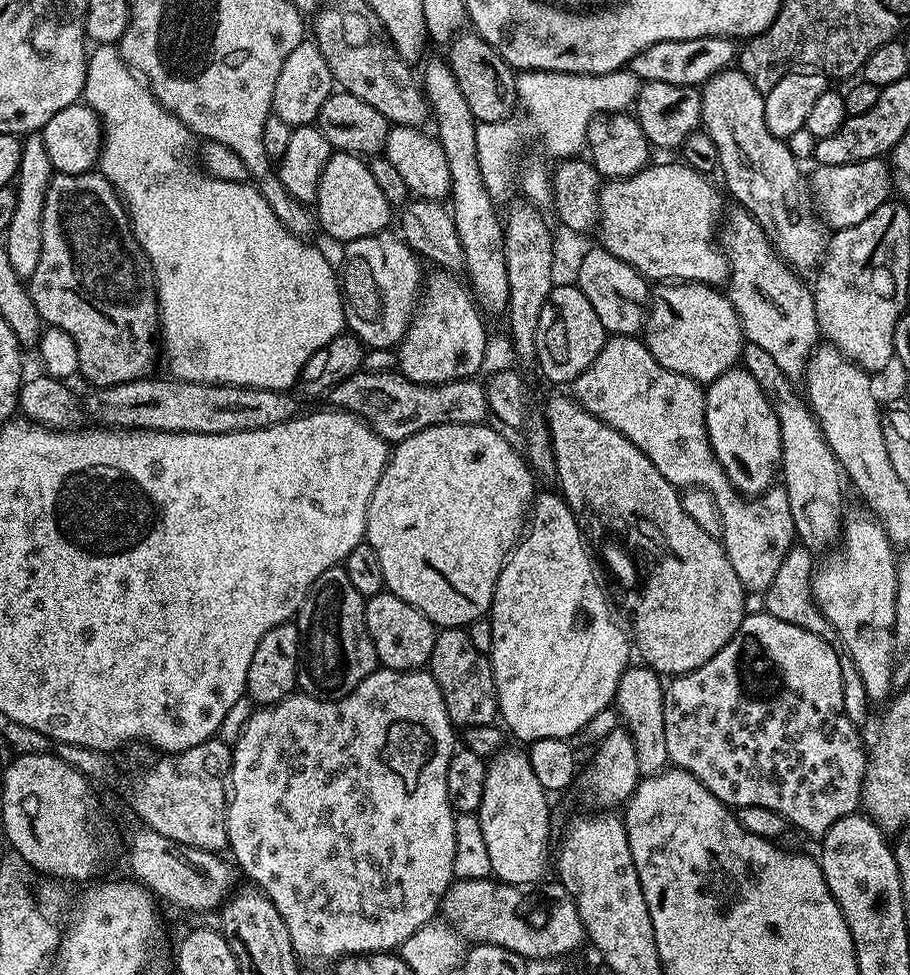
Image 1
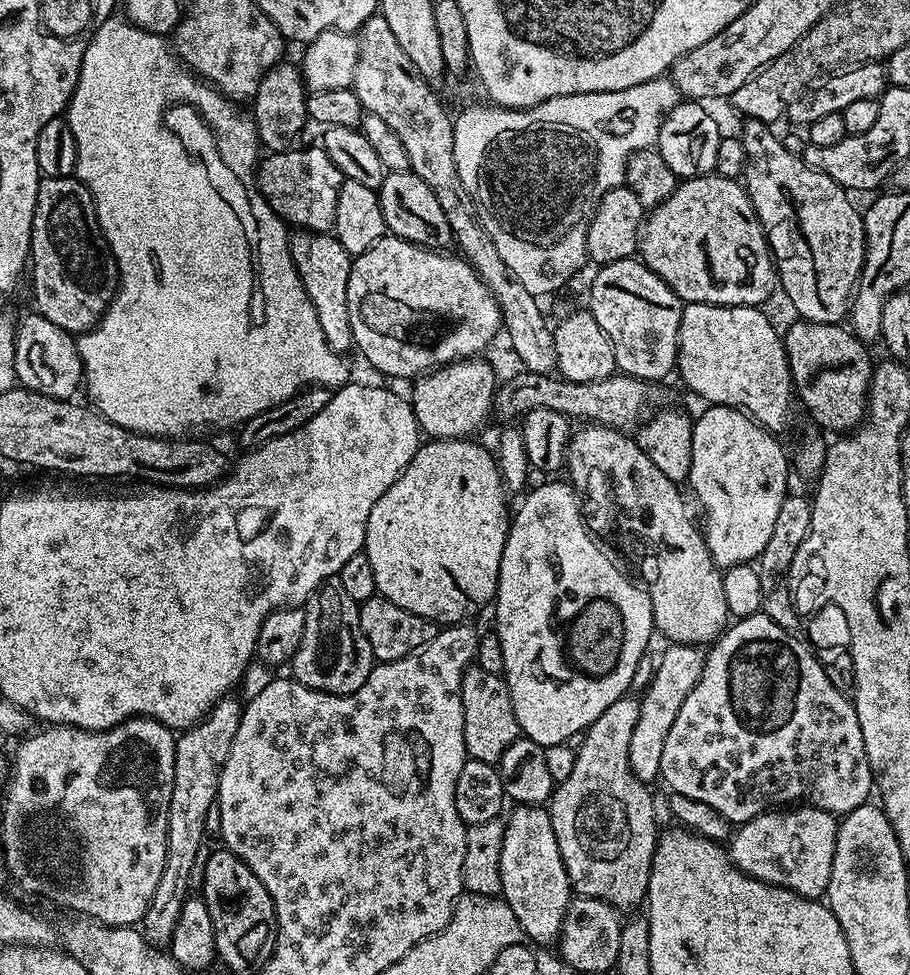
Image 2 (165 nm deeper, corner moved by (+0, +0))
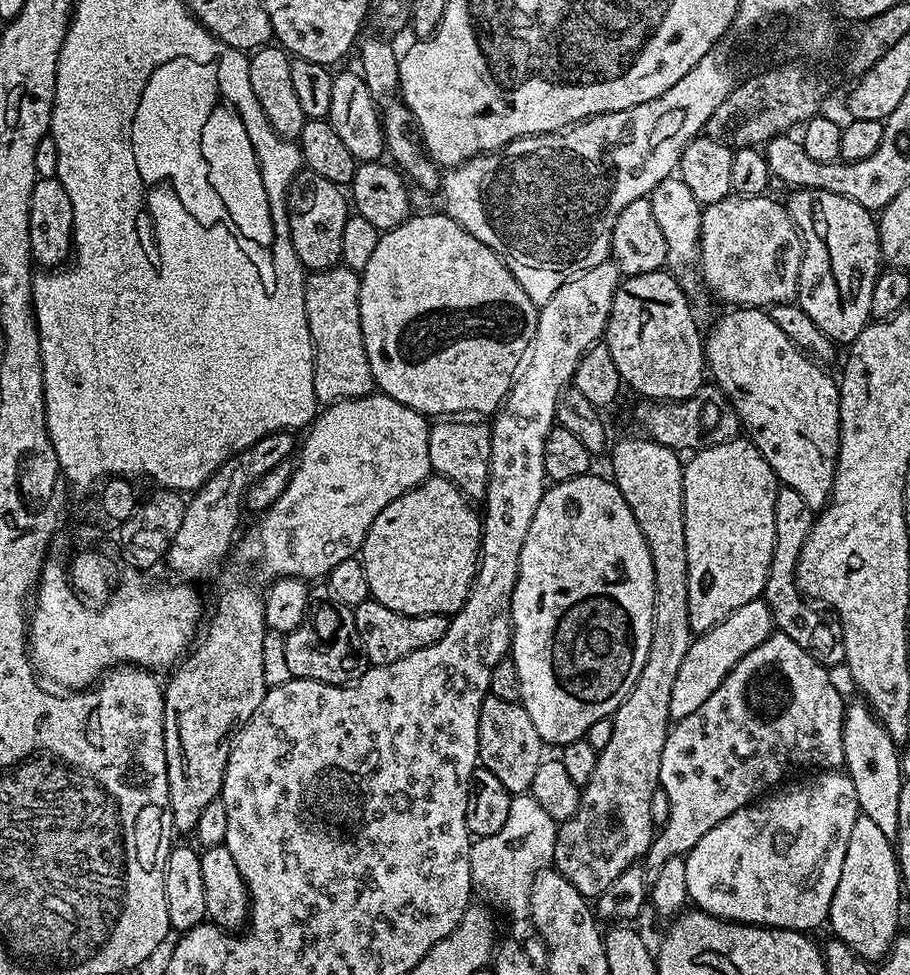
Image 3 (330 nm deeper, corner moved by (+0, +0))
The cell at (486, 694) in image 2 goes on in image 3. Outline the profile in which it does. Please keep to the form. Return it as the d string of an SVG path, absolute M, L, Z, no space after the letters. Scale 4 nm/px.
M495 694L484 697L478 714L478 760L486 770L490 770L490 774L494 774L494 778L498 778L498 782L502 782L502 786L506 786L508 792L524 794L532 787L546 748L523 704L512 700L503 700Z

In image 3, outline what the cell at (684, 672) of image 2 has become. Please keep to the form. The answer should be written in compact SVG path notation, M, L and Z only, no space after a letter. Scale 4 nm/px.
M759 599L734 610L734 614L726 617L719 628L711 628L703 638L697 639L694 646L689 648L686 658L682 658L674 690L670 693L671 719L677 721L694 714L694 710L698 710L698 706L702 706L702 702L706 702L706 698L710 698L710 694L718 690L730 669L743 656L750 654L754 646L766 642L773 631L771 610L763 599Z

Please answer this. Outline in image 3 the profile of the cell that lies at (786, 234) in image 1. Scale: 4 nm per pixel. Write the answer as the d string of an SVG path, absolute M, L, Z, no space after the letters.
M798 188L791 195L786 200L786 207L803 241L804 257L797 286L800 309L808 315L810 322L814 322L814 326L818 326L818 330L822 330L837 345L850 346L870 323L870 294L874 294L874 282L882 271L877 217L858 206L858 202L842 198L842 194L830 194L830 190Z

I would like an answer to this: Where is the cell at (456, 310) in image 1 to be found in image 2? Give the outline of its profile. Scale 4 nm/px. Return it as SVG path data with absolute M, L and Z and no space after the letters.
M469 358L433 368L412 386L410 403L421 433L433 440L463 440L475 437L493 411L498 379L484 358Z

